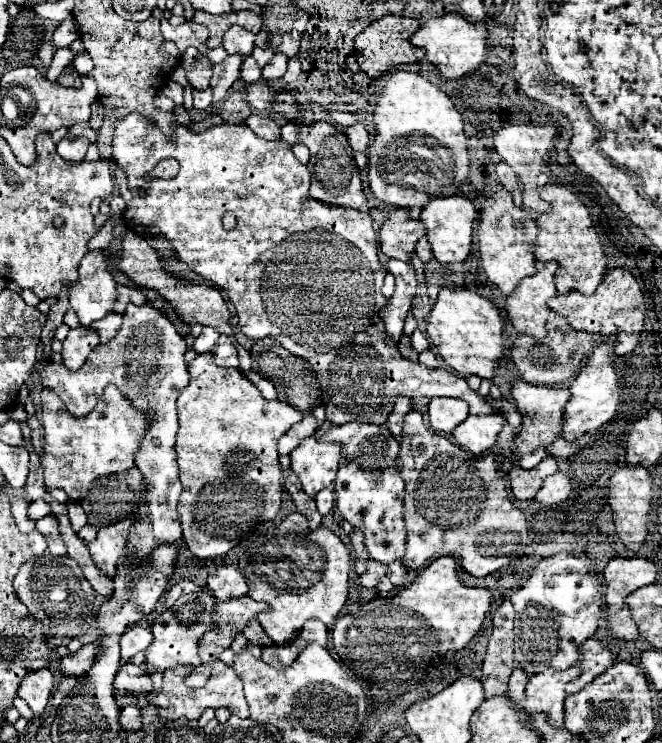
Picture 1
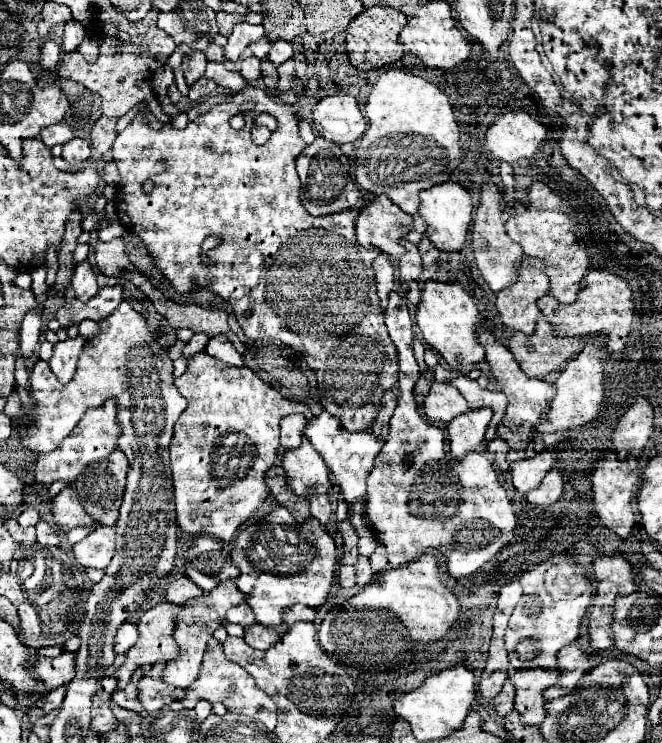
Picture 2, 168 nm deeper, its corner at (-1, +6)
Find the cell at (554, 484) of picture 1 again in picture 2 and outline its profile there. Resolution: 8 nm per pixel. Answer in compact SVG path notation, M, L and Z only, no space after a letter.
M549 470L541 482L539 488L531 490L527 494L526 499L533 504L541 504L541 506L551 506L555 504L563 494L563 478L557 470Z

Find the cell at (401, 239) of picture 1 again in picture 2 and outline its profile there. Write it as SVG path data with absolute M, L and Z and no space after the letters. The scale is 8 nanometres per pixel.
M385 194L381 196L371 196L367 202L365 210L361 210L359 218L355 220L355 230L357 230L357 242L363 246L375 246L389 254L391 258L401 258L405 248L401 246L401 238L413 228L413 216L403 212L399 206L395 206Z

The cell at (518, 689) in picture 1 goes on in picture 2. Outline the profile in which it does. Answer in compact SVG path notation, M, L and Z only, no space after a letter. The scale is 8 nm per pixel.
M507 680L503 690L499 692L499 696L495 696L495 700L493 700L497 714L501 714L501 716L511 714L513 712L513 700L515 700L515 688L513 688L511 680Z

